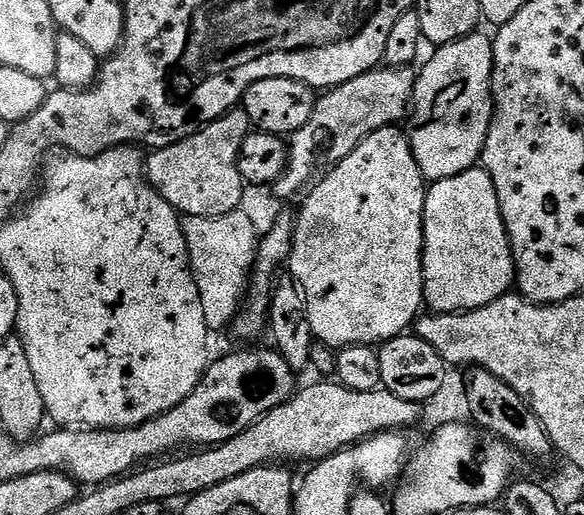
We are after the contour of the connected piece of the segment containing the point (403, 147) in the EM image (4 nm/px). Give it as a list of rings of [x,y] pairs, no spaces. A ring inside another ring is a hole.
[[[387,126],[363,138],[358,144],[358,148],[354,148],[354,152],[350,152],[350,156],[346,156],[341,162],[335,163],[325,174],[328,175],[324,179],[321,177],[307,191],[307,194],[309,193],[308,199],[301,204],[300,215],[298,213],[295,215],[292,251],[286,266],[287,269],[292,269],[289,270],[291,277],[295,278],[297,284],[302,288],[302,292],[306,292],[308,319],[315,341],[325,342],[327,346],[333,348],[346,346],[376,348],[391,338],[405,333],[415,323],[416,319],[421,317],[426,306],[424,301],[424,195],[426,193],[426,179],[418,168],[418,160],[414,160],[414,152],[408,143],[407,133],[396,126]]]

